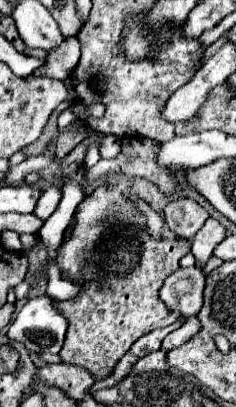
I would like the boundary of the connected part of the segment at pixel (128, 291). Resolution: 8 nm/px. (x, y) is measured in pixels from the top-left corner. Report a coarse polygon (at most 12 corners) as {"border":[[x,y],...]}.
{"border":[[114,231],[82,267],[62,363],[112,375],[172,325],[158,291],[190,239]]}

